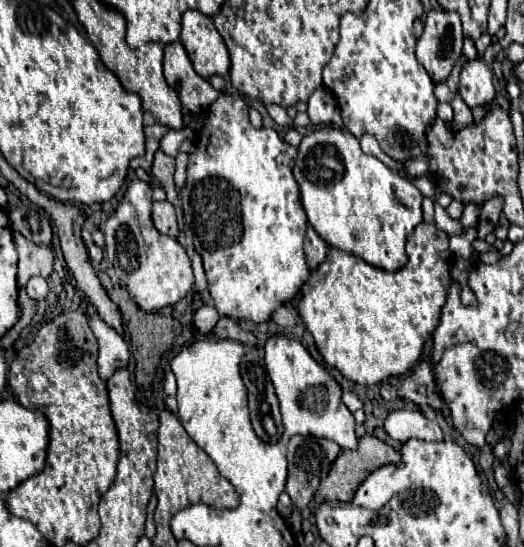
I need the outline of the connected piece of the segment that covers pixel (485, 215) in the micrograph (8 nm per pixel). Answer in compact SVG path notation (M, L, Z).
M495 197L495 199L489 199L481 207L479 219L481 221L489 221L489 223L497 223L499 221L499 213L501 213L501 197Z

